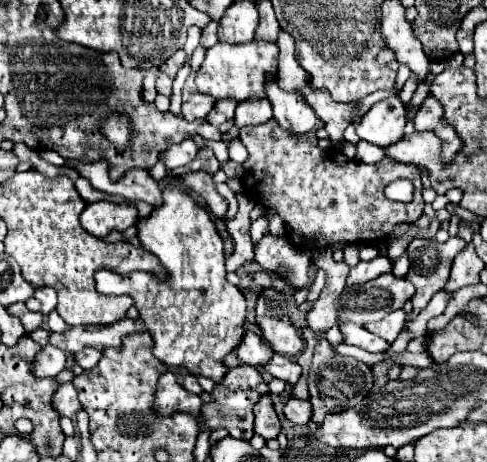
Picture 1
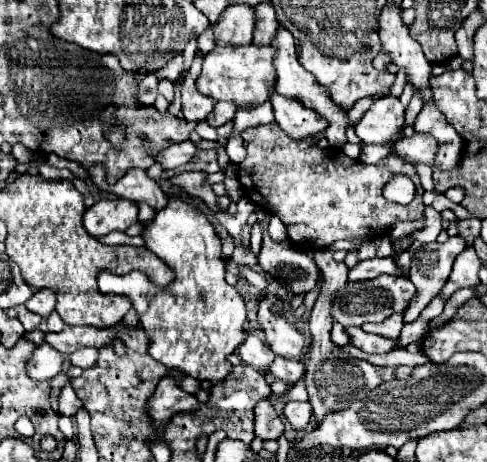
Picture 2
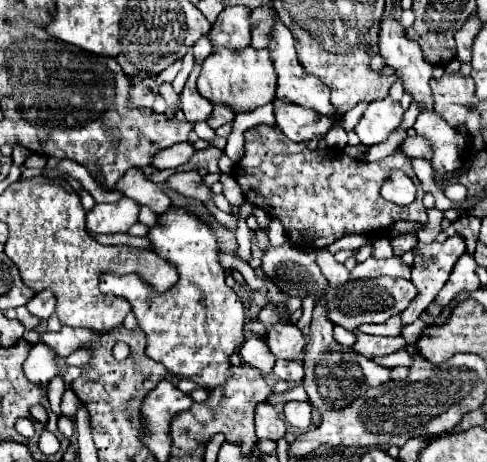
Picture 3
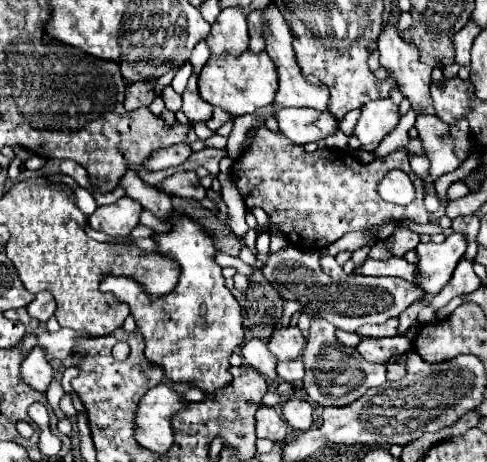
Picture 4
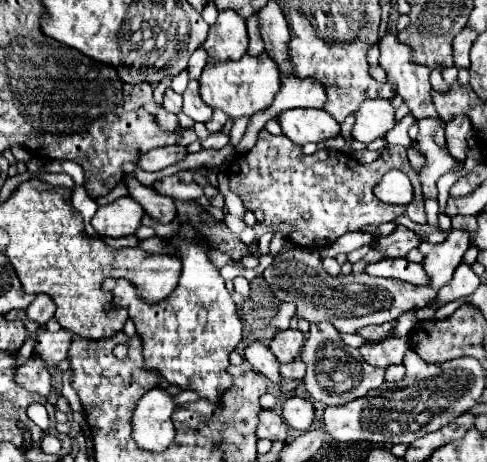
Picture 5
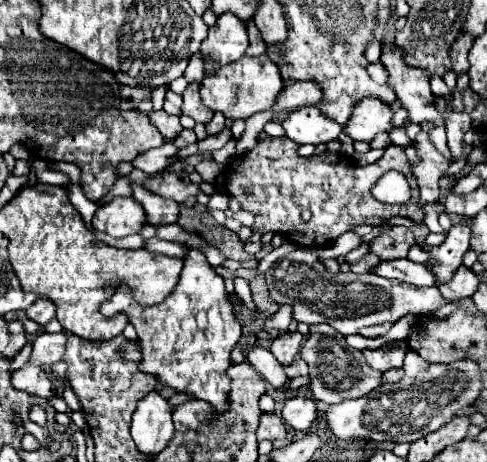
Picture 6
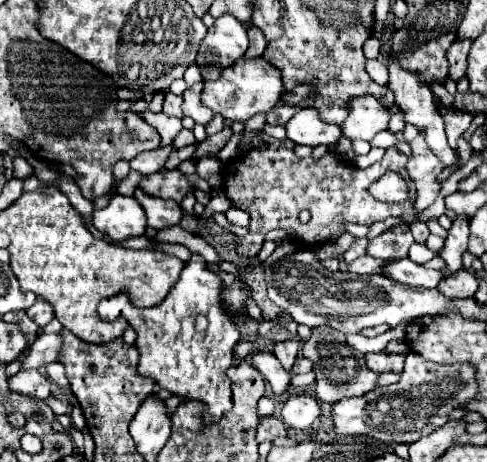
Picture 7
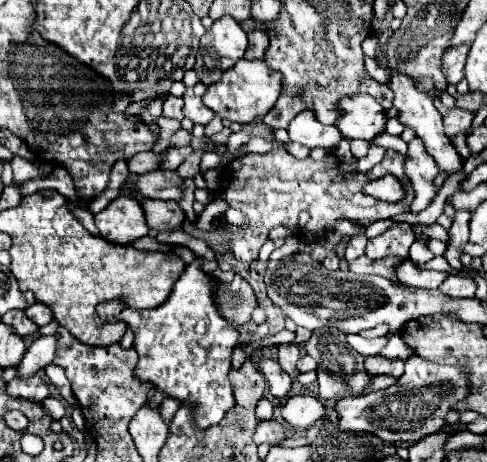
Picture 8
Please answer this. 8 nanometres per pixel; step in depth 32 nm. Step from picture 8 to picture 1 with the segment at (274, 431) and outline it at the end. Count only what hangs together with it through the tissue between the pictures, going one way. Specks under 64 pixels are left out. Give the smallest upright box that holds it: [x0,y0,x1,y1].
[254,396,282,440]

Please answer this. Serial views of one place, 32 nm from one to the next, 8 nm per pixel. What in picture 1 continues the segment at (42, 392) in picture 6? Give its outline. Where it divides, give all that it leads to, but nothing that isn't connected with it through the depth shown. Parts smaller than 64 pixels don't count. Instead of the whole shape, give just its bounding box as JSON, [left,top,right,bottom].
[30,344,66,378]

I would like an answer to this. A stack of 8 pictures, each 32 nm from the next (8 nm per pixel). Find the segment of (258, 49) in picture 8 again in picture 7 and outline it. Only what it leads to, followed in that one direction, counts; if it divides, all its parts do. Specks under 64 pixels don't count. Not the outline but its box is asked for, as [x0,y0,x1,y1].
[246,26,266,58]

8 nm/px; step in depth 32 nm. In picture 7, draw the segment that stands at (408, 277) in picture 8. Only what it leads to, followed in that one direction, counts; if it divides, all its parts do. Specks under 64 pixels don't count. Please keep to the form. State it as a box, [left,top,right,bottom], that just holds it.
[386,258,444,288]

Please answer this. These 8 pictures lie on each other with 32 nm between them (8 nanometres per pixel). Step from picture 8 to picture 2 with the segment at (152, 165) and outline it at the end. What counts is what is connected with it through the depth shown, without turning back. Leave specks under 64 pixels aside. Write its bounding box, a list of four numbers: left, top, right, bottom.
[156,140,196,168]

